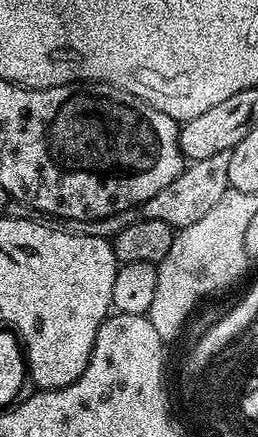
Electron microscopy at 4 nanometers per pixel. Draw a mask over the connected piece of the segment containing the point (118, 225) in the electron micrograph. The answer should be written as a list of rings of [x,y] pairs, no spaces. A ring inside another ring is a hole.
[[[223,151],[214,153],[214,157],[193,159],[185,166],[182,173],[178,173],[178,177],[174,177],[174,181],[170,181],[170,185],[166,185],[166,189],[154,193],[154,197],[150,197],[150,201],[143,203],[140,208],[132,207],[128,211],[114,213],[110,217],[101,219],[76,221],[71,224],[70,230],[75,235],[102,237],[110,241],[115,235],[122,233],[126,225],[134,225],[134,221],[140,218],[150,221],[166,221],[166,225],[170,225],[173,229],[195,225],[204,214],[214,209],[214,205],[218,205],[218,201],[222,201],[222,193],[229,191],[231,156],[231,151]]]

